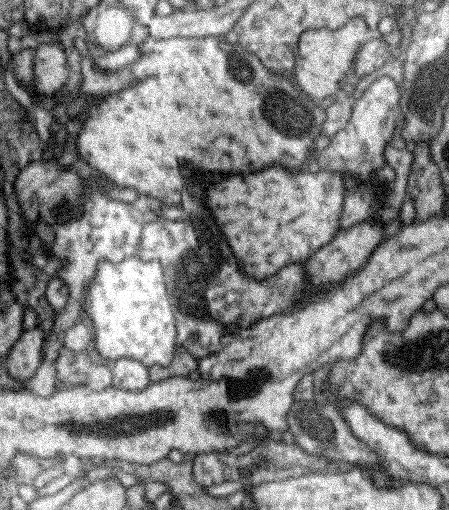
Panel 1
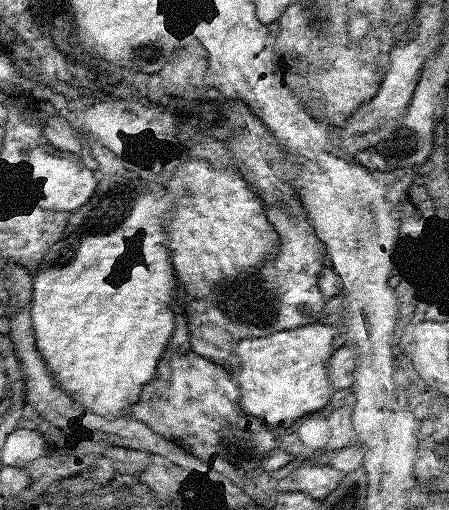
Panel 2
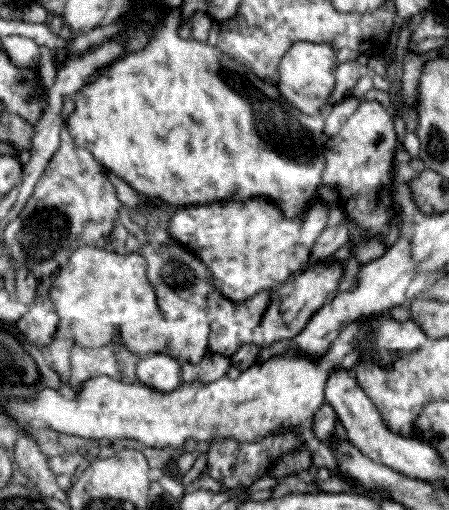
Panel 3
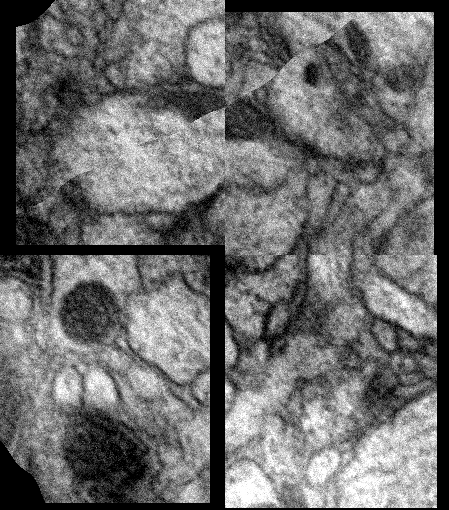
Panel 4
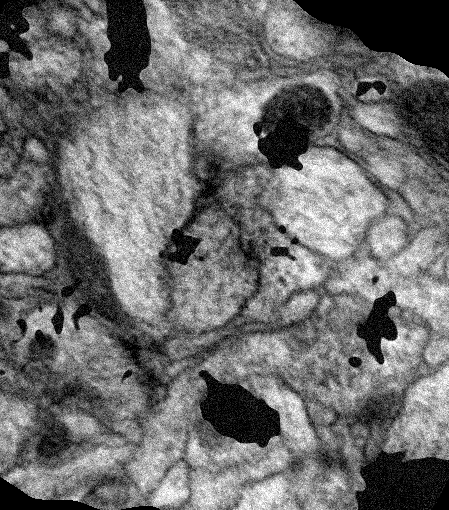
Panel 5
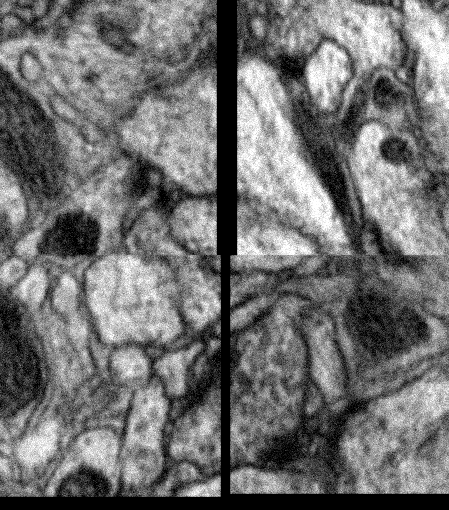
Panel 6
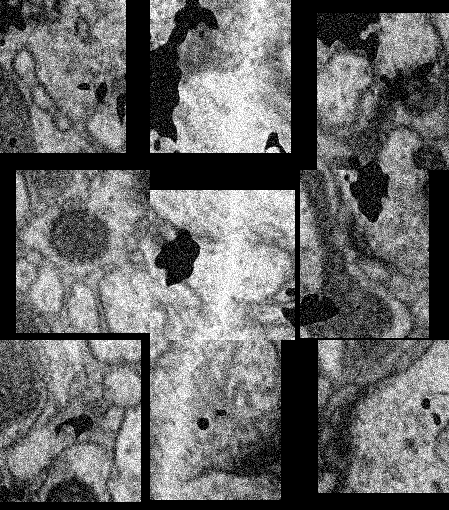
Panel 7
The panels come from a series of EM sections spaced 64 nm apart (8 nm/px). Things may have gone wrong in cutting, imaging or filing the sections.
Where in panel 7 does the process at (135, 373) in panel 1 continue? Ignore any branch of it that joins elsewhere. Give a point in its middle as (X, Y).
(123, 389)

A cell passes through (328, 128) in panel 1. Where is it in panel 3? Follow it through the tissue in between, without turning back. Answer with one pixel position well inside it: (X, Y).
(342, 113)

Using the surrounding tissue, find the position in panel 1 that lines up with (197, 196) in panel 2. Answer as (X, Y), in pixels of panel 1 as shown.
(302, 205)

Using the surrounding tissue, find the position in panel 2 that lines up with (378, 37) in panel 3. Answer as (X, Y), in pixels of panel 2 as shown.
(29, 101)

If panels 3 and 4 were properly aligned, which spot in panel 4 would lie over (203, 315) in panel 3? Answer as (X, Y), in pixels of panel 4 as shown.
(253, 298)

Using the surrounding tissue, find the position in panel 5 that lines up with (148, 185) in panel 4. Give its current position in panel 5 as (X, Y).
(170, 160)

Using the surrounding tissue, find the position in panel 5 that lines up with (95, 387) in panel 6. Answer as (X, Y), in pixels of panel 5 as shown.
(429, 224)

